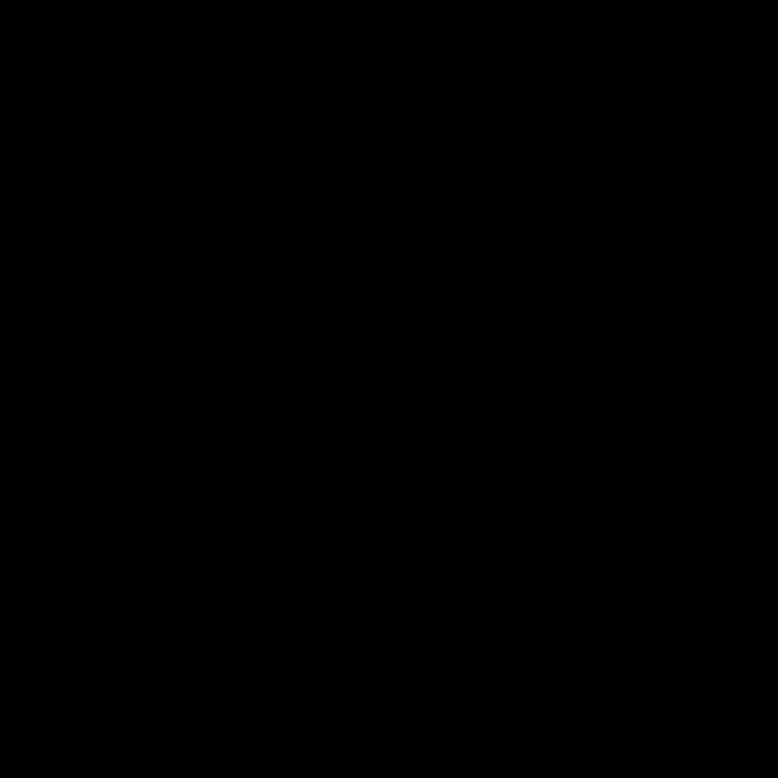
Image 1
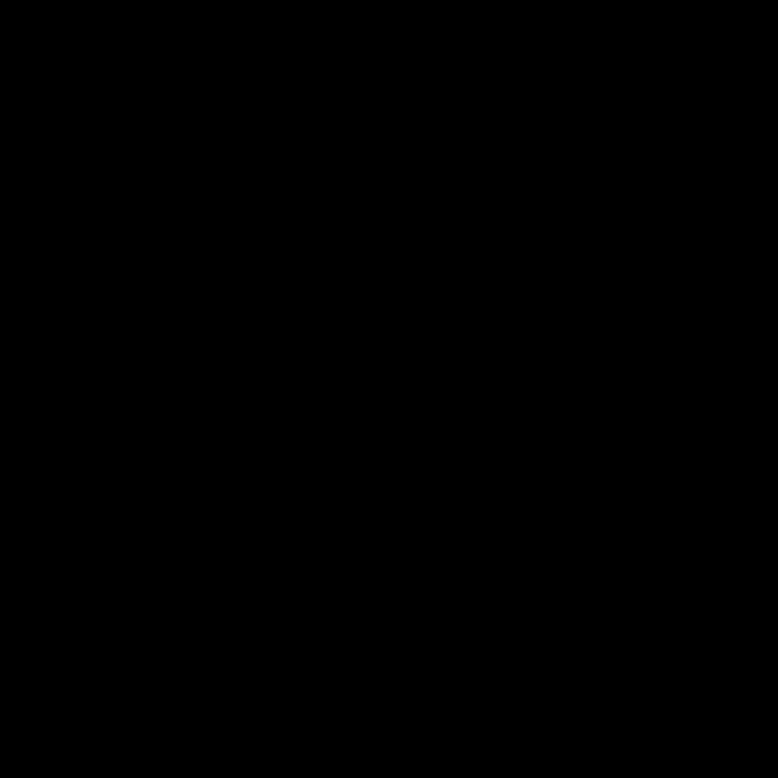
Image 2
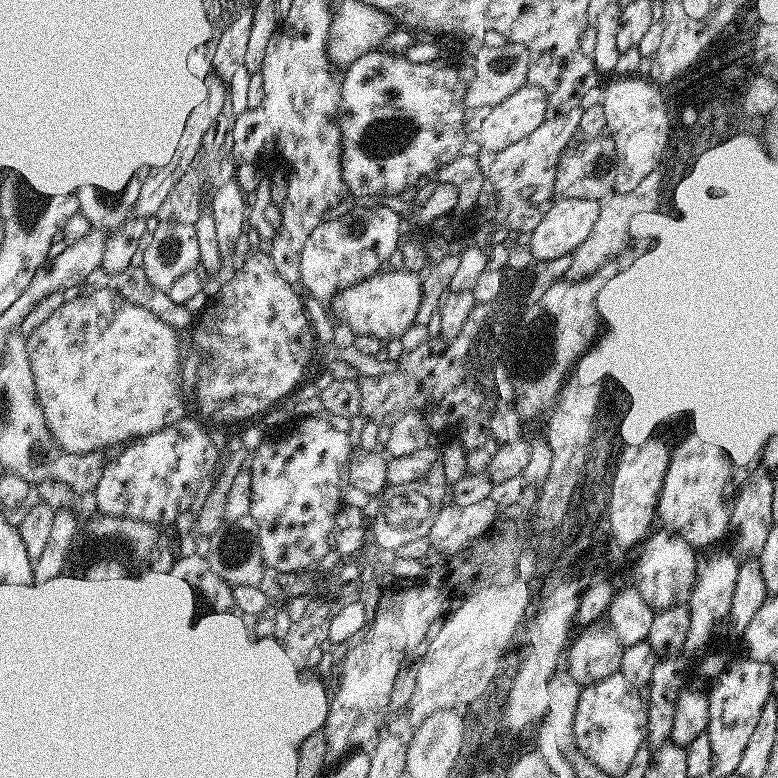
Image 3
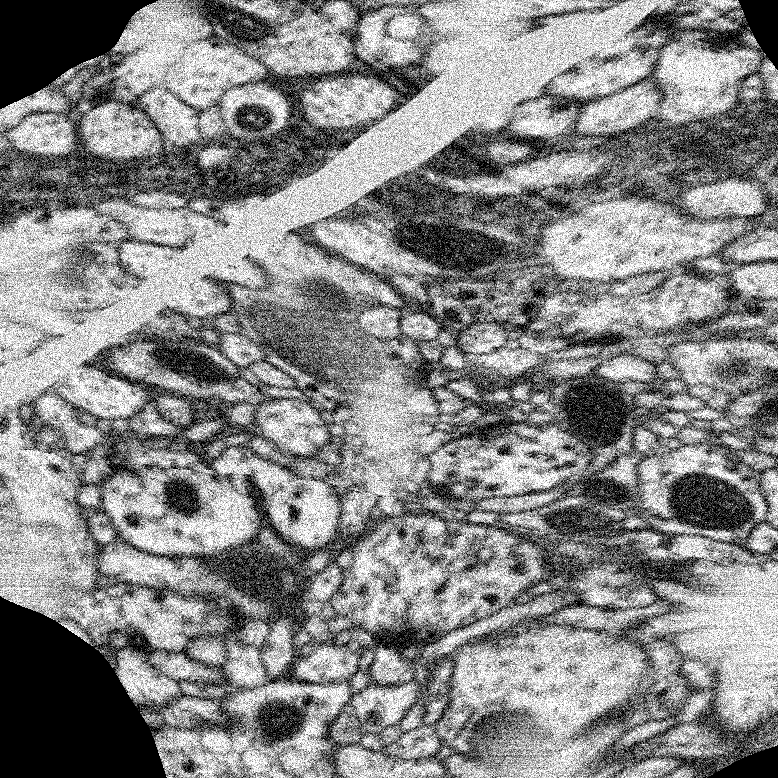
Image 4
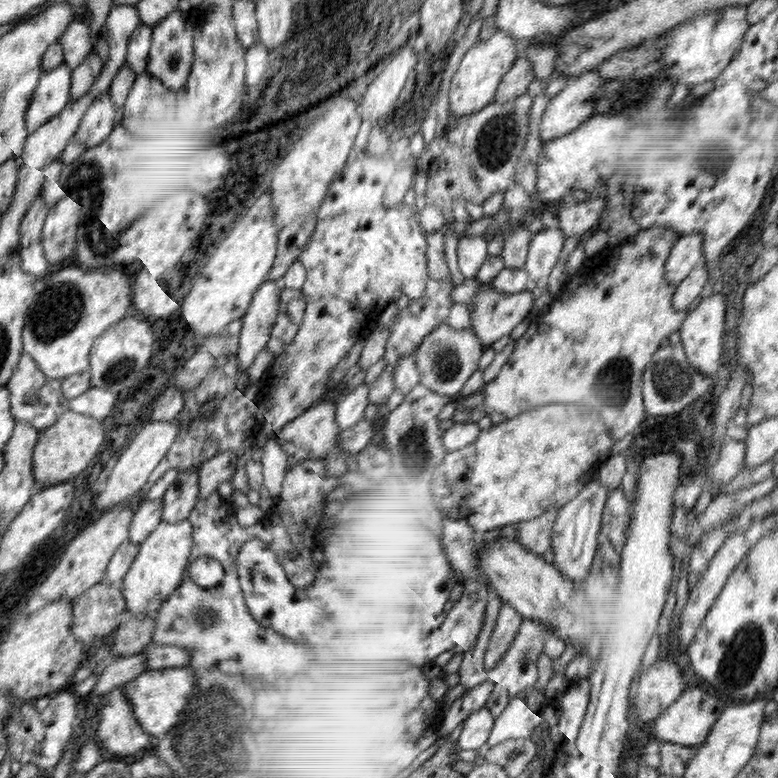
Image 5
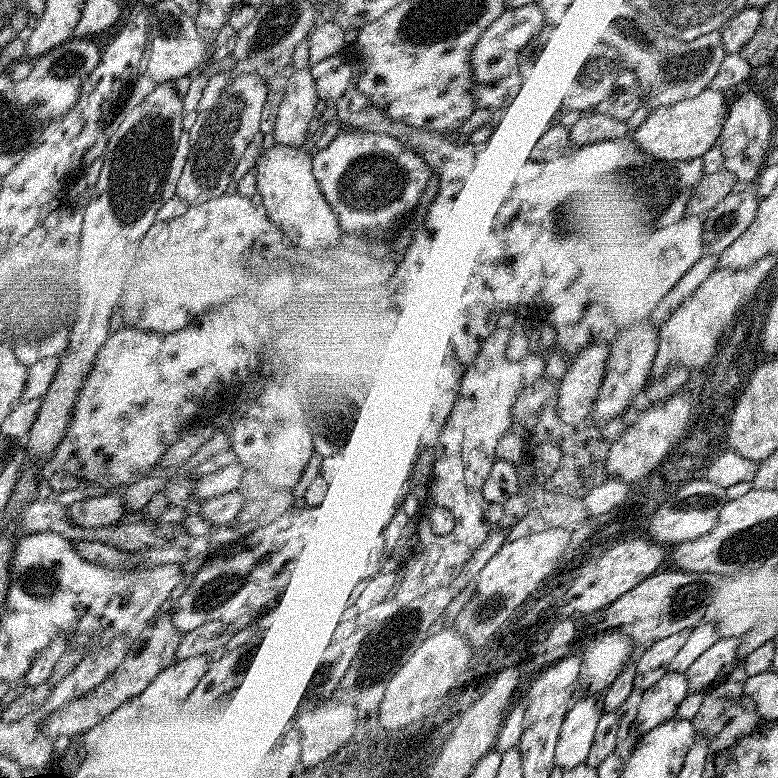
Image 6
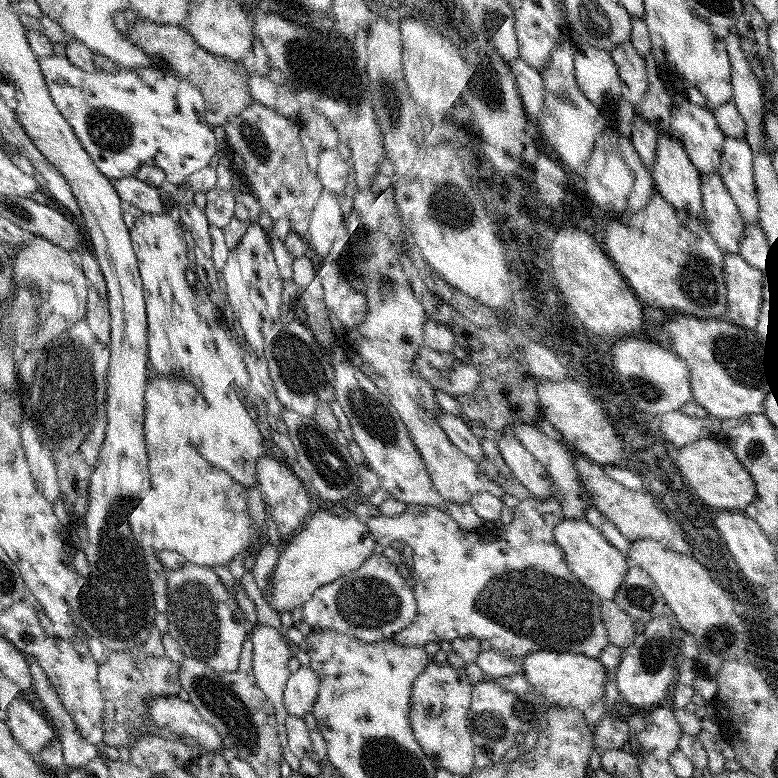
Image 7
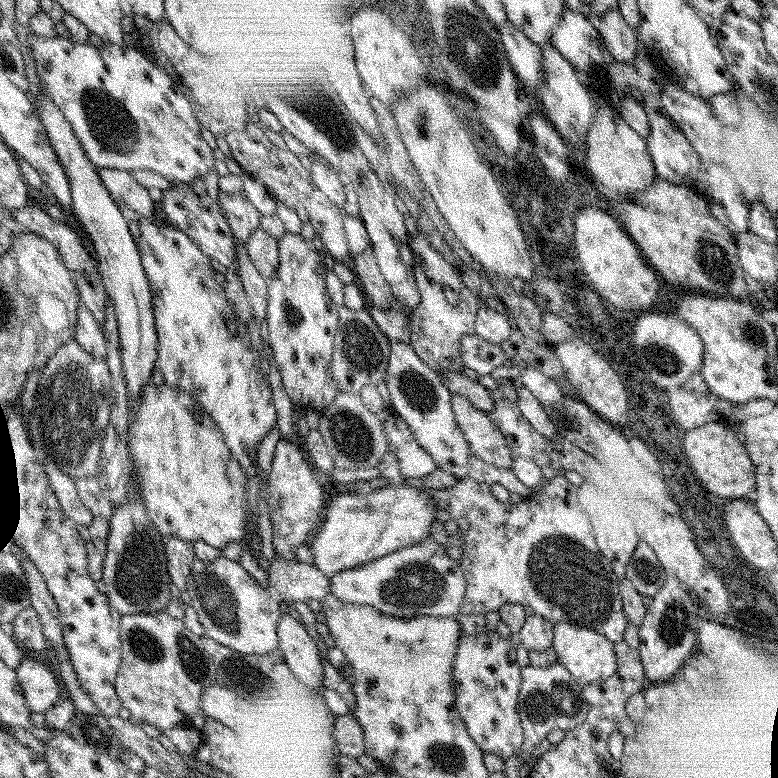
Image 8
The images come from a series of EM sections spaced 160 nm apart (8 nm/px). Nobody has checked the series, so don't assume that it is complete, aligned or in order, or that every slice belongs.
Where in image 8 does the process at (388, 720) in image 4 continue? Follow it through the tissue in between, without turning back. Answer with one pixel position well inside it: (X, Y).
(236, 612)

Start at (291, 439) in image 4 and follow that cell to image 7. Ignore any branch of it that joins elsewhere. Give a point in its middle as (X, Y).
(332, 546)

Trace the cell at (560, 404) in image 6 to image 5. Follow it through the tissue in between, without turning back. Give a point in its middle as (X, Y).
(179, 502)

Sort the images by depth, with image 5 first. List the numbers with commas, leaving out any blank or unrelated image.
5, 6, 7, 8, 3, 4

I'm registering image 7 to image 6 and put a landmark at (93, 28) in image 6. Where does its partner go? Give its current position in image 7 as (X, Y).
(41, 715)

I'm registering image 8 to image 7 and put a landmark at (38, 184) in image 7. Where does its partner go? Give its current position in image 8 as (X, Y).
(39, 188)

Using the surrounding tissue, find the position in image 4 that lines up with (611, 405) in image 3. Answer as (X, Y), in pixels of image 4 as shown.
(293, 160)

